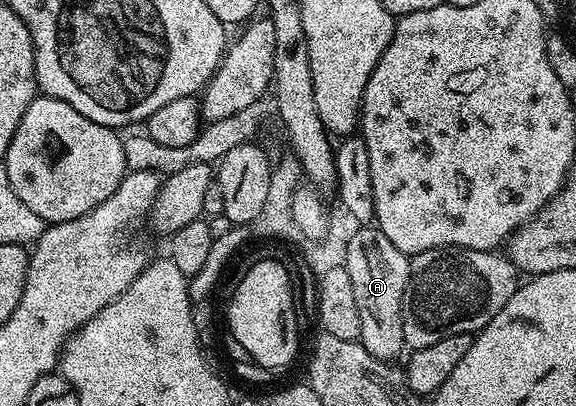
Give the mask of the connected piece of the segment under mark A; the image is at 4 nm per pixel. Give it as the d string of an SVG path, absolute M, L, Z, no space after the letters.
M361 226L356 230L358 232L350 238L349 245L345 248L343 266L347 274L351 274L351 286L355 289L355 303L359 306L359 330L361 331L359 343L367 350L367 354L371 354L375 359L393 362L393 359L407 348L403 338L403 298L409 281L410 257L400 252L392 244L391 238L387 238L387 234L383 234L380 228Z

